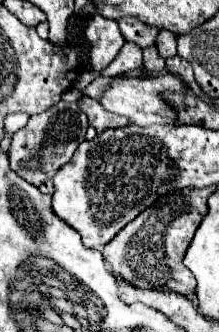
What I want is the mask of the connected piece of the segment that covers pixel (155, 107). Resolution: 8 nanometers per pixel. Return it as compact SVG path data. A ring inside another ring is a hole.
M167 74L161 78L113 78L111 84L103 90L103 94L99 96L99 104L113 114L121 114L131 118L133 124L137 126L151 126L151 124L173 124L177 122L177 114L175 110L163 100L161 92L167 90L185 90L185 84L175 76L175 74Z

